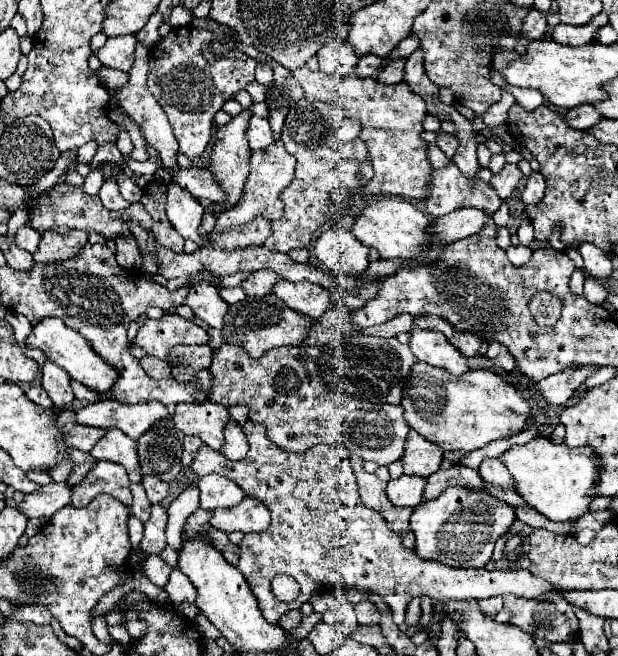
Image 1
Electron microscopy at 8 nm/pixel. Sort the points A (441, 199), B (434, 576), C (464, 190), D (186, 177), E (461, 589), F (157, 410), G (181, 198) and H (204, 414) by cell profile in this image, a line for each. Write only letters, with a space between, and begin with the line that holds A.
A C
B E
D
F
G
H

